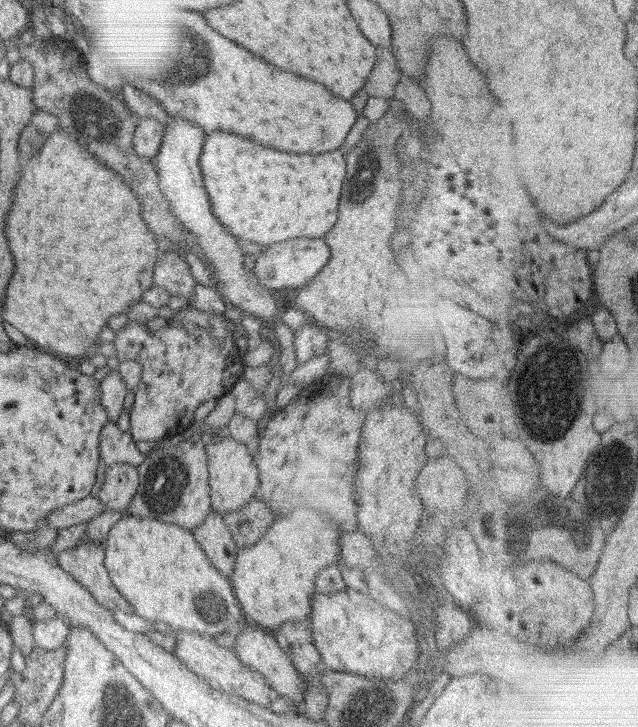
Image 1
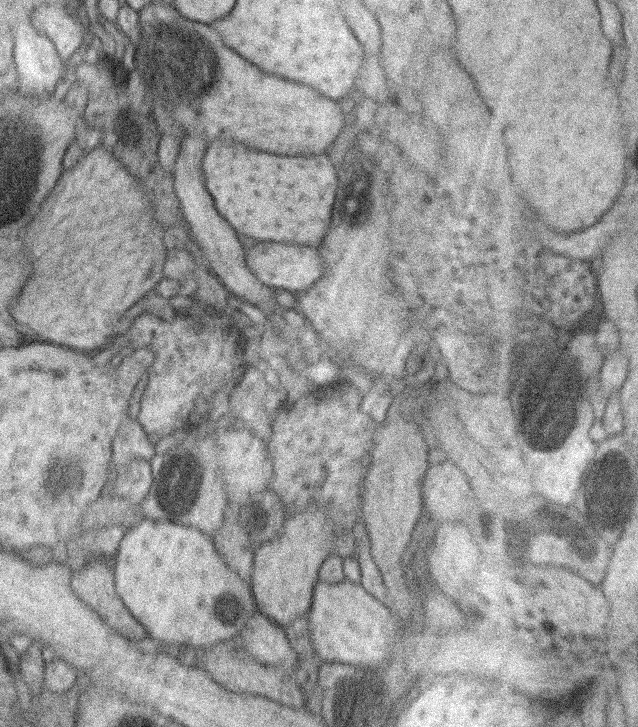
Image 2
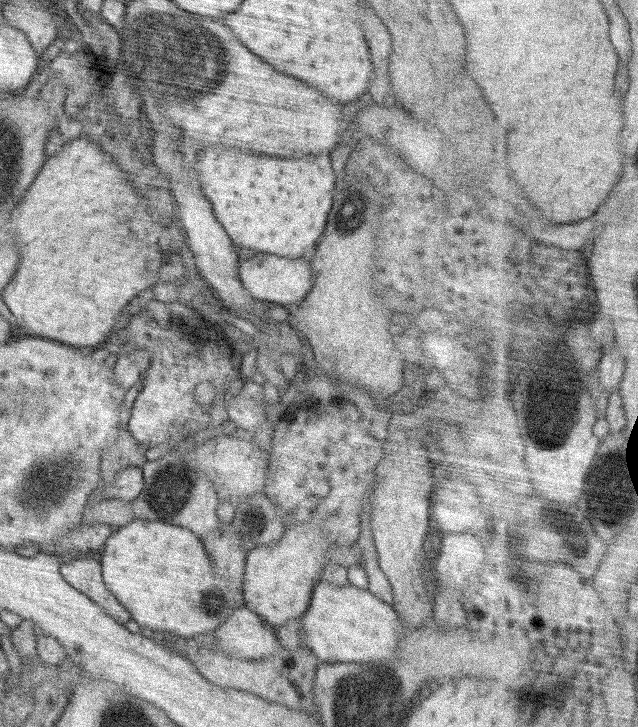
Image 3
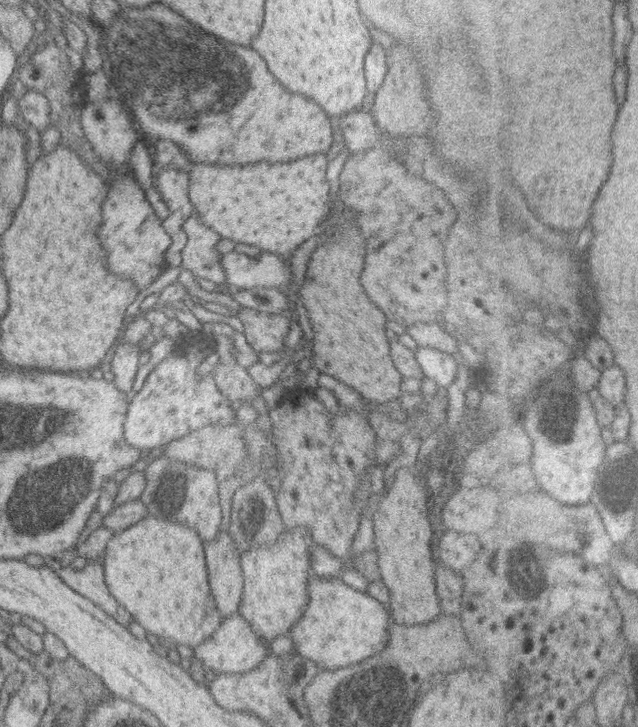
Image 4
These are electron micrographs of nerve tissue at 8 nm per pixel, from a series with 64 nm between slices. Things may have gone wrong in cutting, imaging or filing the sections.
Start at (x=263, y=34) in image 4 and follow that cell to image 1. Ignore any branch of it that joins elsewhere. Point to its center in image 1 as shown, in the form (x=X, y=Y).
(x=295, y=14)

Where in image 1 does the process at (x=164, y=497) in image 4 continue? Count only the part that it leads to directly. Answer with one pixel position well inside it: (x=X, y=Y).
(x=172, y=484)

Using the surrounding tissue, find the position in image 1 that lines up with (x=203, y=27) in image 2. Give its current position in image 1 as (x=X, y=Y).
(x=195, y=16)

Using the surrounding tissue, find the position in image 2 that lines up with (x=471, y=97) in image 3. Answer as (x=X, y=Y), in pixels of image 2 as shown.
(x=465, y=90)

